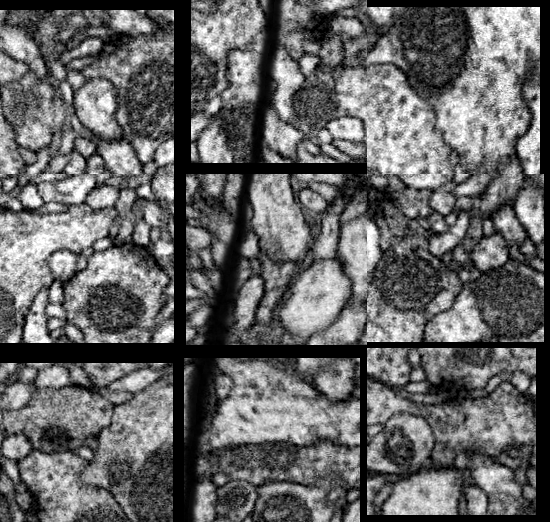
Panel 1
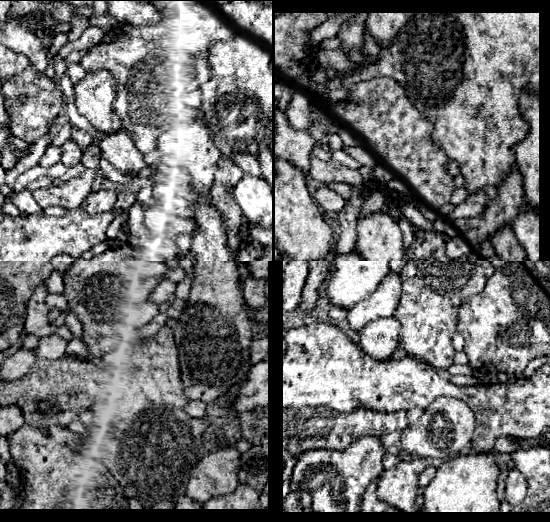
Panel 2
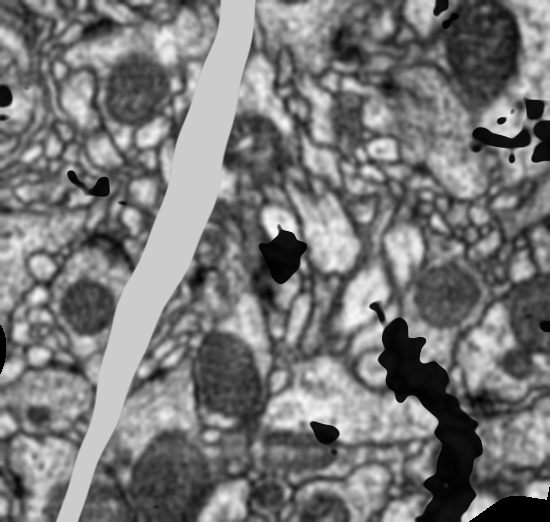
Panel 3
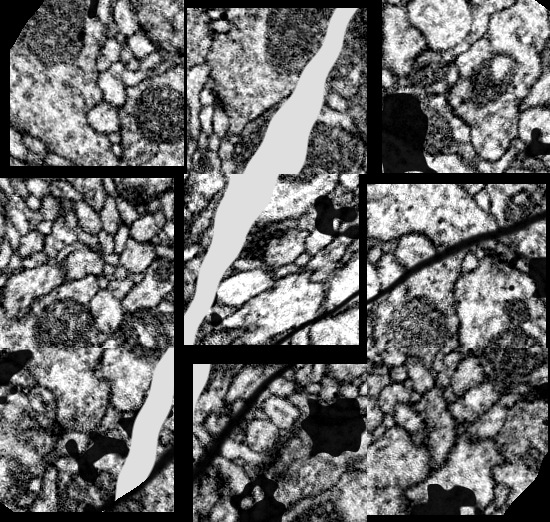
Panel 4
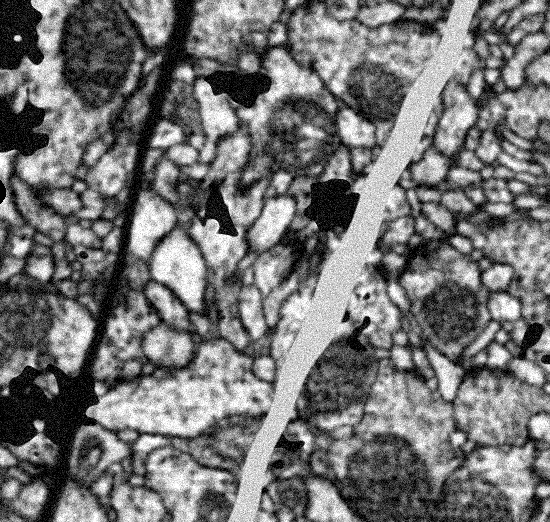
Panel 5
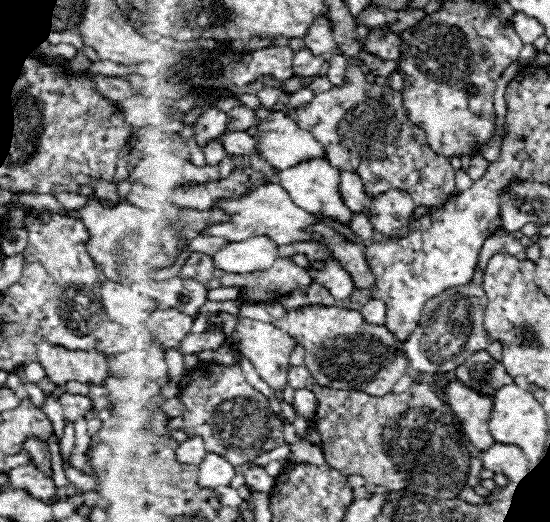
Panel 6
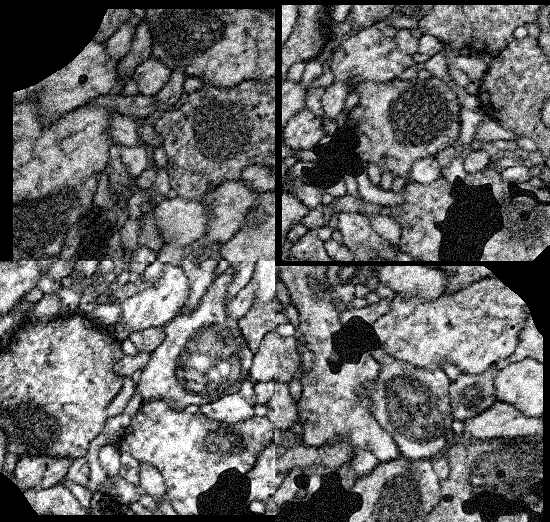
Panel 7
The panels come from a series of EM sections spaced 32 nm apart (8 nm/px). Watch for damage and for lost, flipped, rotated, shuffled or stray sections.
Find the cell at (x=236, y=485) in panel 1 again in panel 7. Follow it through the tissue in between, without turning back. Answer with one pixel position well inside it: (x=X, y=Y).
(x=470, y=395)

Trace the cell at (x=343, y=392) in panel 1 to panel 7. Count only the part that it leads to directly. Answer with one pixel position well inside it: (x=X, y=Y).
(x=278, y=408)

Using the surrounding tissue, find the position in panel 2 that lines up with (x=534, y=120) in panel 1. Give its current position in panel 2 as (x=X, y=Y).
(x=533, y=128)

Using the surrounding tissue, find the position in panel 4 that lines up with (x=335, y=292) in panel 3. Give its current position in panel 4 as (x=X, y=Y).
(x=329, y=269)

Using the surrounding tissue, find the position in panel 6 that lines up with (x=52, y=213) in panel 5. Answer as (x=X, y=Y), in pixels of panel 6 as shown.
(x=332, y=33)

